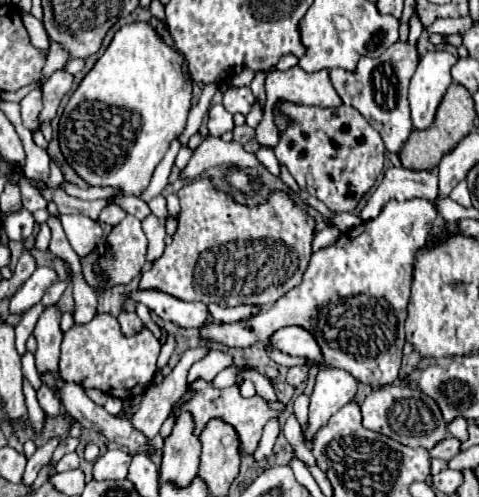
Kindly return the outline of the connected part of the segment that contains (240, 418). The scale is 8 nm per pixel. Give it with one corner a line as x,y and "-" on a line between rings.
197,378
197,380
191,382
189,390
193,392
193,398
191,398
189,402
181,404
179,408
175,408
175,410
173,410
173,418
177,418
177,416
179,416
181,412
185,412
185,410
191,412
191,416
193,416
193,420
195,420
195,430
193,430
195,436
199,436
199,434
203,432
203,428
207,426
207,422
213,420
213,418
219,418
219,420
223,420
225,424
231,424
231,426
235,428
237,436
239,436
241,456
247,456
247,454
253,454
253,452
255,452
255,448
257,448
257,444
259,444
259,440
261,440
263,426
265,426
273,416
277,416
277,412
271,410
269,404
267,404
261,396
243,398
243,396
239,394
239,386
237,386
237,384
219,390
219,388
215,388
211,382

